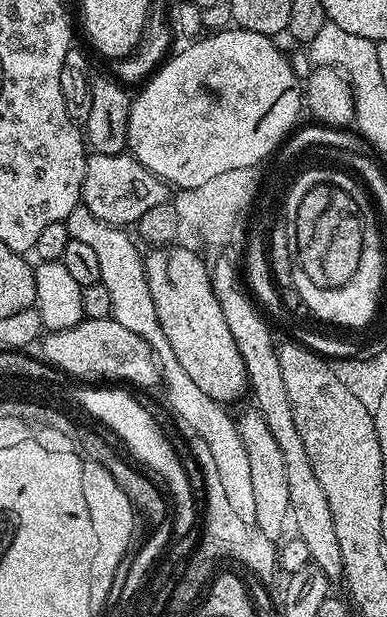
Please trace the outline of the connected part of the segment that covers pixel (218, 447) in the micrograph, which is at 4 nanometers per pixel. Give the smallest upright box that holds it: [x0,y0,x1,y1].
[66,204,256,526]

